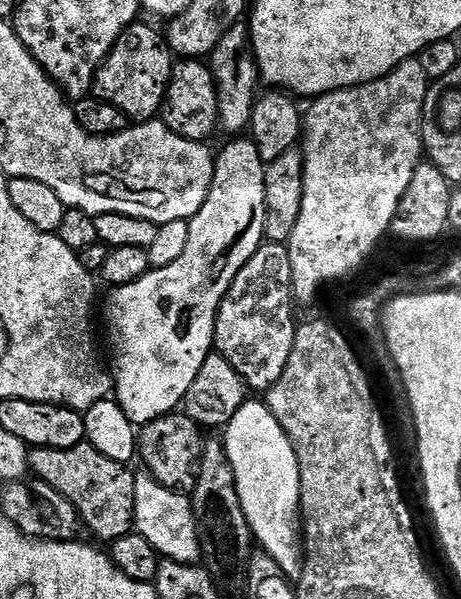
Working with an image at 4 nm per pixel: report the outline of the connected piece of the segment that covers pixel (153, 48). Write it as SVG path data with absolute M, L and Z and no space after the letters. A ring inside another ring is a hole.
M141 23L130 24L121 35L116 48L109 53L109 59L97 71L92 90L96 99L119 106L119 110L123 110L133 122L152 121L156 117L153 115L162 111L175 67L175 57L169 51L166 37L162 33L160 36L151 25Z

